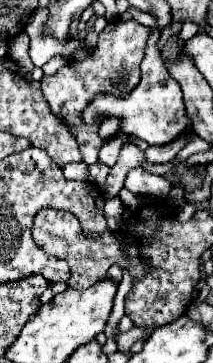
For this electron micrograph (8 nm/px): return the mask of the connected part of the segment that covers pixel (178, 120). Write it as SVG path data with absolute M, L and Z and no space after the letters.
M152 29L152 37L148 37L148 49L144 49L142 59L142 81L128 97L114 97L114 95L96 95L94 101L84 109L82 117L86 123L94 123L96 115L102 117L120 117L120 129L130 133L148 145L166 145L172 143L176 137L182 137L186 131L192 129L192 121L188 121L184 99L180 93L180 85L168 75L166 65L158 53L158 29Z

